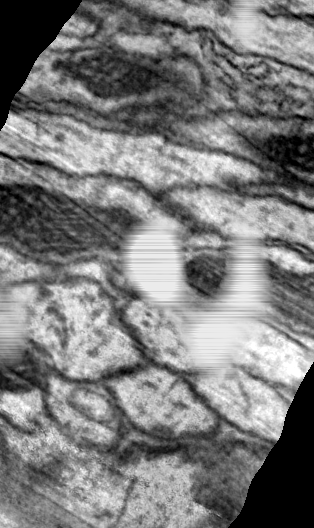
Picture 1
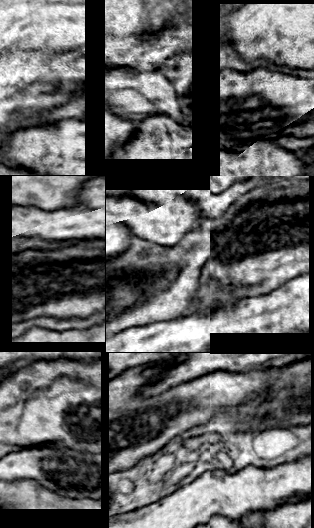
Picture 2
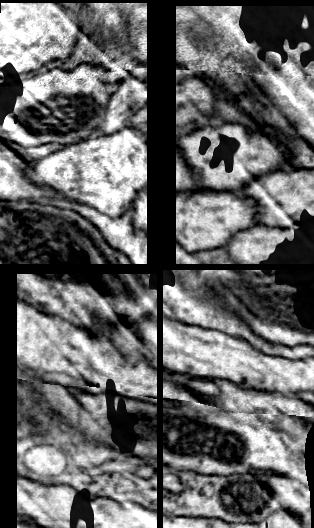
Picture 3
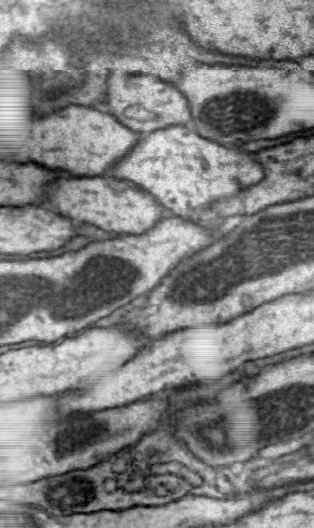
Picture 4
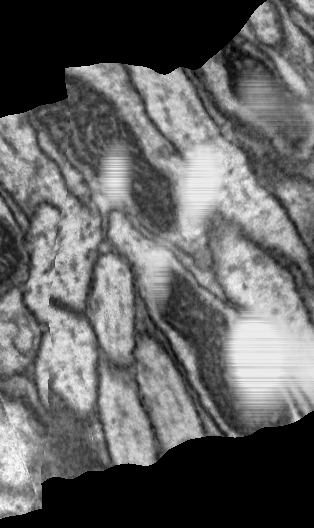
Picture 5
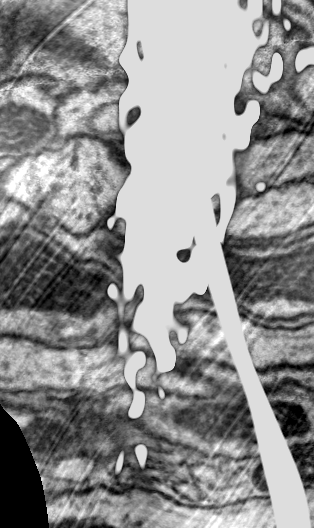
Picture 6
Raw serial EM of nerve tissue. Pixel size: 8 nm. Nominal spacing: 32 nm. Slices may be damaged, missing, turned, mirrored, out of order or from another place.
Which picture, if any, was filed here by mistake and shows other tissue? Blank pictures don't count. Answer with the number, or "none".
none

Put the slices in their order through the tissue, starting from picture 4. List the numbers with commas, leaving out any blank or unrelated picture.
4, 5, 1, 6, 2, 3

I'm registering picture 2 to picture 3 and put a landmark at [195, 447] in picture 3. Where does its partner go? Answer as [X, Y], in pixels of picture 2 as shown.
[135, 439]

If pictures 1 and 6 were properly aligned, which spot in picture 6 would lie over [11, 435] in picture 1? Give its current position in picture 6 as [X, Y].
[25, 68]

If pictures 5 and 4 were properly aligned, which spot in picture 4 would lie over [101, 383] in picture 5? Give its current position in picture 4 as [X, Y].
[47, 170]

